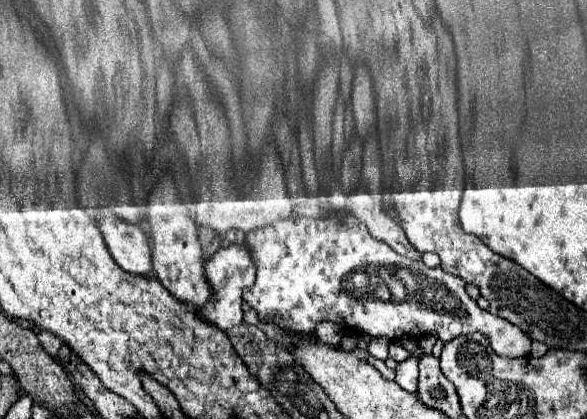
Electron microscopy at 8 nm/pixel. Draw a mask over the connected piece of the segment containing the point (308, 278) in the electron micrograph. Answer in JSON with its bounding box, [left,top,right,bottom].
[243,214,531,358]

